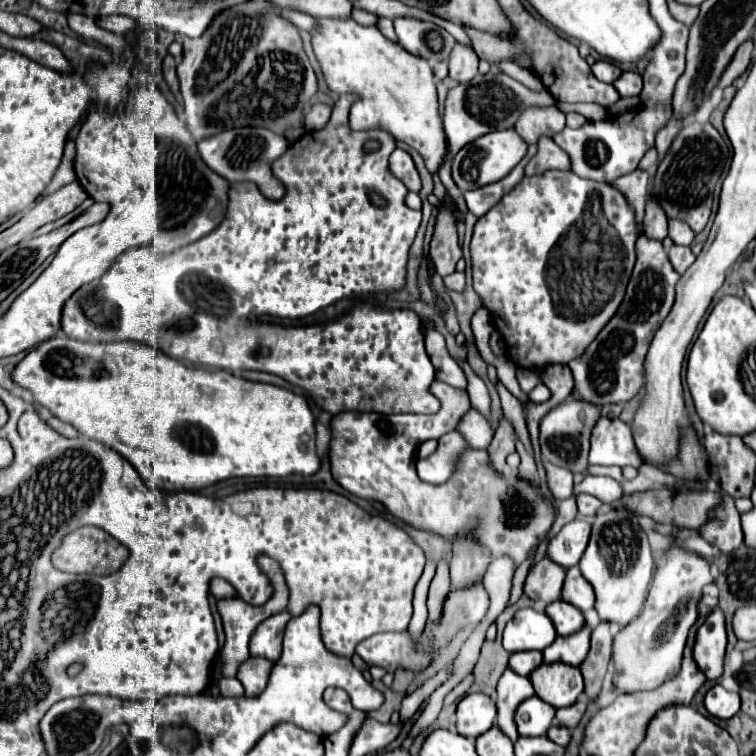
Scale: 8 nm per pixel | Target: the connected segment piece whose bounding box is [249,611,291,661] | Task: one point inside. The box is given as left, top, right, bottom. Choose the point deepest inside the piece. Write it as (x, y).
(266, 642)

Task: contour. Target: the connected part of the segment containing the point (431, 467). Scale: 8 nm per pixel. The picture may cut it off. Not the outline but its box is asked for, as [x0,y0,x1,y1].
[417,431,471,483]

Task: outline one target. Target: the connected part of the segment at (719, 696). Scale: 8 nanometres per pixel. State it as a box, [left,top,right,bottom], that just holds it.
[705,685,741,719]

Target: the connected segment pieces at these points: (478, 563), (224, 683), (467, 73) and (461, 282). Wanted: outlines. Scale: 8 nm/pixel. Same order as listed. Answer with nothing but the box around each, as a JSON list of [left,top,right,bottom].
[[451,541,489,591],[219,677,243,697],[449,43,477,83],[443,271,465,289]]

